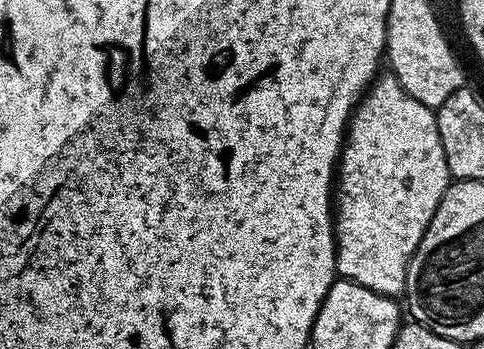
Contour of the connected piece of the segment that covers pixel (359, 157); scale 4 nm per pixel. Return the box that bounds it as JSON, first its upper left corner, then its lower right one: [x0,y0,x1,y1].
[332,74,452,298]

